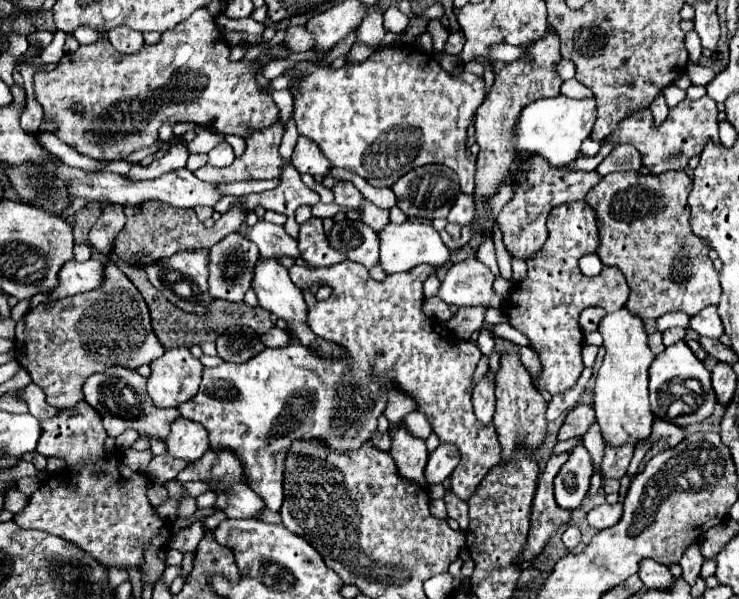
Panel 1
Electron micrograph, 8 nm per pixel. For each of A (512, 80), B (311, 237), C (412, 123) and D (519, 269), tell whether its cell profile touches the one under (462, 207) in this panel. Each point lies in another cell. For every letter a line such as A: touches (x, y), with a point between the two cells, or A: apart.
A: touches (475, 209)
B: apart
C: touches (466, 193)
D: apart

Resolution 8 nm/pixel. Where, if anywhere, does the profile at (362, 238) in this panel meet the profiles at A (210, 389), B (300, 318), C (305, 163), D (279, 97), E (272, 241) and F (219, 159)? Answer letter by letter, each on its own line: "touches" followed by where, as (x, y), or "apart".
A: touches (357, 263)
B: apart
C: apart
D: apart
E: apart
F: apart

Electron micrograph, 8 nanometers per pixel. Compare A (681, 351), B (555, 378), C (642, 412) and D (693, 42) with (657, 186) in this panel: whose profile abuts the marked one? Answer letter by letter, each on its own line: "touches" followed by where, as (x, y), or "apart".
A: apart
B: touches (624, 279)
C: touches (633, 313)
D: apart

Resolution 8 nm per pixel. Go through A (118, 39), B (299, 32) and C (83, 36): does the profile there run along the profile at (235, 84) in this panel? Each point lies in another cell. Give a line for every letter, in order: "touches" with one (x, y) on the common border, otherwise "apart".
A: touches (120, 50)
B: touches (286, 46)
C: touches (92, 42)

